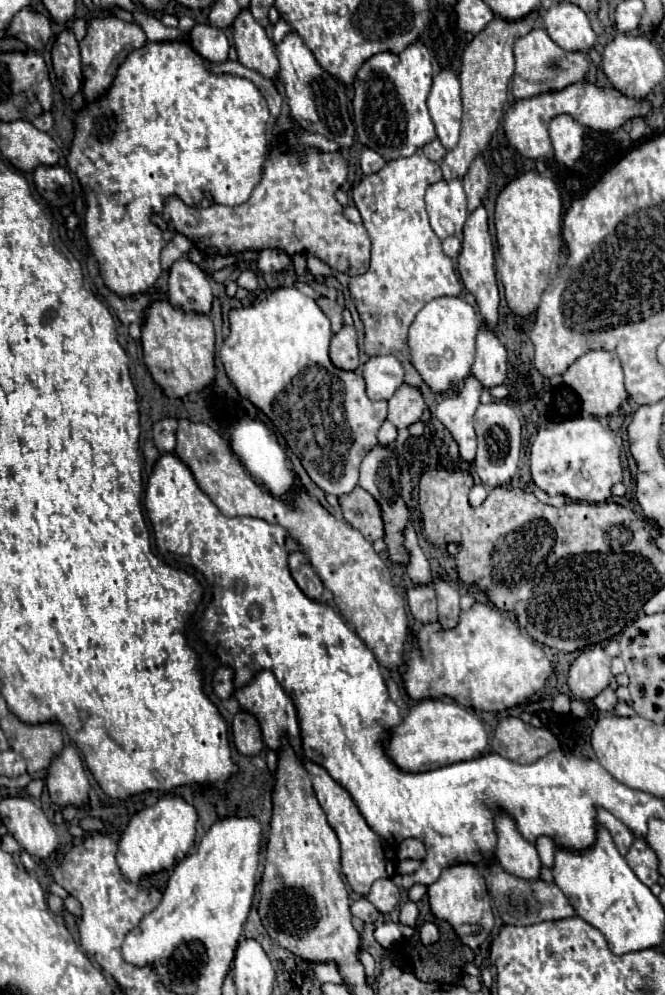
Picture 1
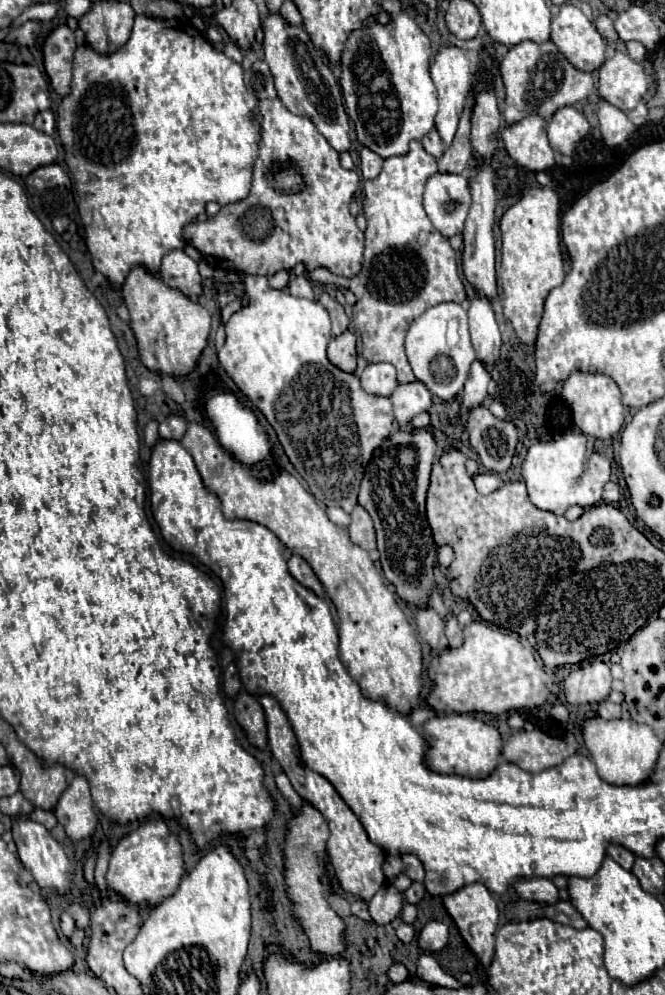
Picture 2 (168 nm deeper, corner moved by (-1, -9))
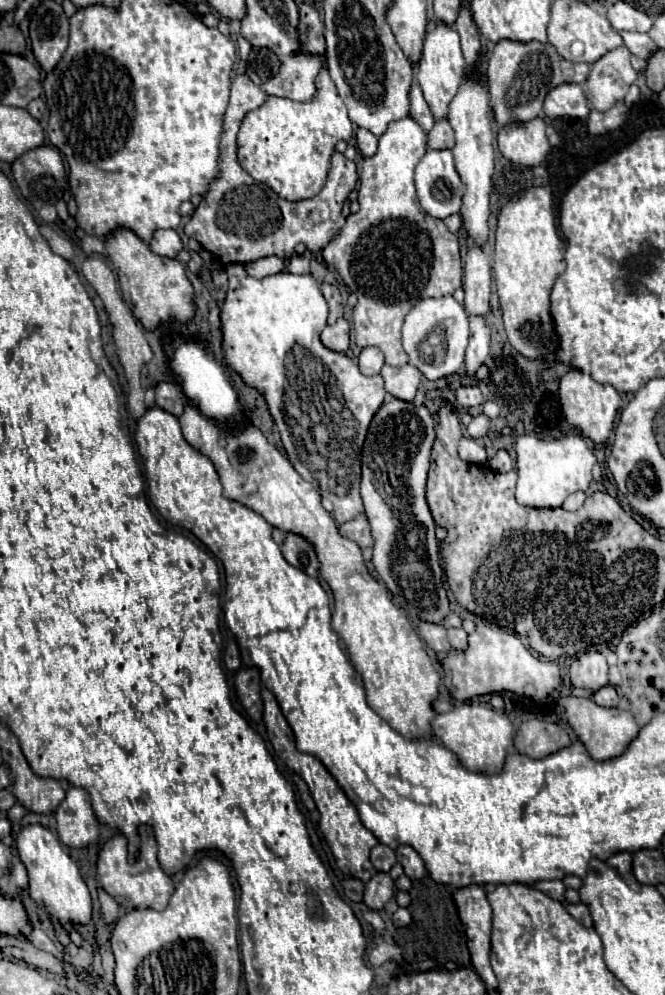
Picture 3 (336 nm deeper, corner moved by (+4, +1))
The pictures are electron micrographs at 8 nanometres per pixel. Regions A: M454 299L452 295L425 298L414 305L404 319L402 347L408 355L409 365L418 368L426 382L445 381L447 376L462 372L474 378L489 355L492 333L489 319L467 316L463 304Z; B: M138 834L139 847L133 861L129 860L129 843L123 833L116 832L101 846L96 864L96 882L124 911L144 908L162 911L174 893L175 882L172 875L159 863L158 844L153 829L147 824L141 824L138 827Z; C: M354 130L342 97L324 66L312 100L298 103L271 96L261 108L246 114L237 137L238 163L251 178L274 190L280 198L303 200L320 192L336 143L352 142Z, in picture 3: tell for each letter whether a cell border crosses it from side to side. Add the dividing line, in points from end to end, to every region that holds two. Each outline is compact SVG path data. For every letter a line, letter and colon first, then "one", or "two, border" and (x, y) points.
A: two, border (469, 317), (468, 341), (462, 364), (463, 371)
B: one
C: one

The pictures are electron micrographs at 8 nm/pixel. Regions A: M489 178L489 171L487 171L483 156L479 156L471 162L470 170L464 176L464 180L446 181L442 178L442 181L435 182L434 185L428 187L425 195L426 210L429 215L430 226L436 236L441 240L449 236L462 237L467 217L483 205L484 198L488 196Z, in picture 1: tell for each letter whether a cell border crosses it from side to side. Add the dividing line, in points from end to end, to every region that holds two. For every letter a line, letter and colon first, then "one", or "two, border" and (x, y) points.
A: two, border (462, 180), (465, 197), (468, 214)

